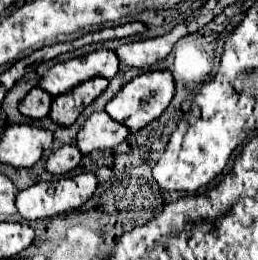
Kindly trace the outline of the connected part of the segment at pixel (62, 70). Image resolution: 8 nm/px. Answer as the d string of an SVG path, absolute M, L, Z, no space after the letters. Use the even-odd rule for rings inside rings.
M98 50L90 52L84 58L72 58L68 62L60 62L52 66L40 80L40 88L46 90L50 96L60 96L74 86L92 80L92 78L106 78L112 80L118 74L120 60L112 50Z

